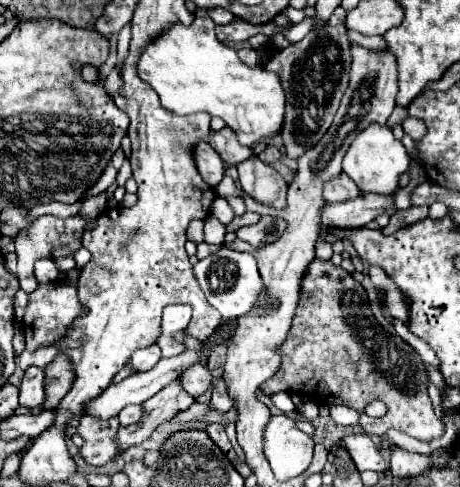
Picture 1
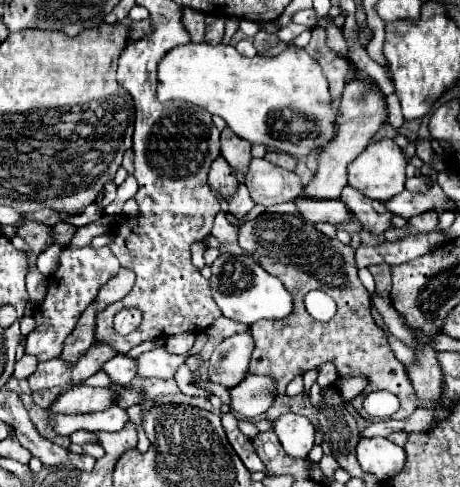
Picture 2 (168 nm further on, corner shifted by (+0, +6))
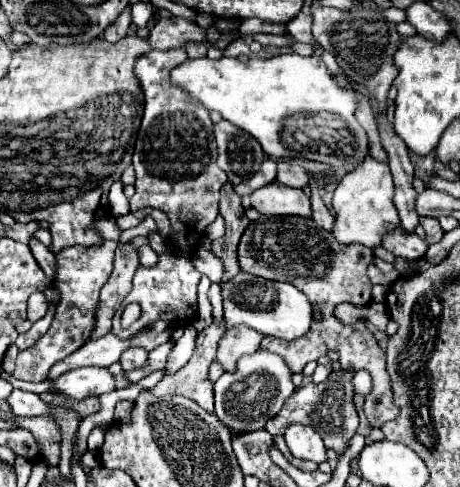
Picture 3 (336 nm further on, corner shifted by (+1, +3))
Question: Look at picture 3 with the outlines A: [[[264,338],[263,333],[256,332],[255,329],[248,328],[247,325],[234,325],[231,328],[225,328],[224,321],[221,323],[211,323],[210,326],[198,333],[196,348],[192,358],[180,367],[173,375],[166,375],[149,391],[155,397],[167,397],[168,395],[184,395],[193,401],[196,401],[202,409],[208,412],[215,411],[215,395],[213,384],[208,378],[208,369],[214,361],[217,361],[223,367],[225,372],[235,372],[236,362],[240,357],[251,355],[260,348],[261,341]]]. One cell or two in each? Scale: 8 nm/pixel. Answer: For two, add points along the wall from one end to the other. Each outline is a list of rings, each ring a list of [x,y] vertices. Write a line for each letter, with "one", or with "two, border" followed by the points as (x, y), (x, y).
A: two, border (226, 329), (216, 345), (215, 360)

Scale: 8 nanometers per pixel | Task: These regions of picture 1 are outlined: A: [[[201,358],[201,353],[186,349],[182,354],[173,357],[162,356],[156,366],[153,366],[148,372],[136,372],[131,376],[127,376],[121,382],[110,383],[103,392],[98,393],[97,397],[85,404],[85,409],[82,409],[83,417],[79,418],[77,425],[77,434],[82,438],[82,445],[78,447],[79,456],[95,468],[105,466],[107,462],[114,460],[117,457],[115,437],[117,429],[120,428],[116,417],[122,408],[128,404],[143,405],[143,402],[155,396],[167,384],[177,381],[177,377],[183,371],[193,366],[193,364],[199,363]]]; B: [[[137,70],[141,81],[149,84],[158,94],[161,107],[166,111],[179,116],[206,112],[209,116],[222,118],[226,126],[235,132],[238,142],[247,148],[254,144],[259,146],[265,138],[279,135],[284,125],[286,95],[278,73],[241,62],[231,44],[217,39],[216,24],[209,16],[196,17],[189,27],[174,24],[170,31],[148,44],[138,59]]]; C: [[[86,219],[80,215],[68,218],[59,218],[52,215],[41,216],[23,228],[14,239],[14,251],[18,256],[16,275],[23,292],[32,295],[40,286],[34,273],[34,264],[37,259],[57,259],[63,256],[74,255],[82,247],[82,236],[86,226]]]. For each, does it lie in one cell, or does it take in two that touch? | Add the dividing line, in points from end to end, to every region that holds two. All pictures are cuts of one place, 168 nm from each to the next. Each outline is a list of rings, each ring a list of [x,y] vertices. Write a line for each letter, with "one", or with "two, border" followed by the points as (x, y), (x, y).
A: two, border (83, 416), (87, 415), (98, 419), (115, 417)
B: one
C: one

